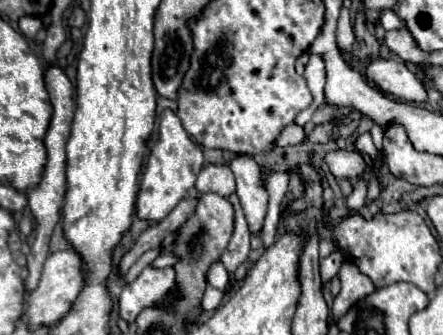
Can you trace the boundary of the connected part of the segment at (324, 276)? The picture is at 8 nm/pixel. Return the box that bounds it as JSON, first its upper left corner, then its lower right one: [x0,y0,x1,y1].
[319,252,343,284]

